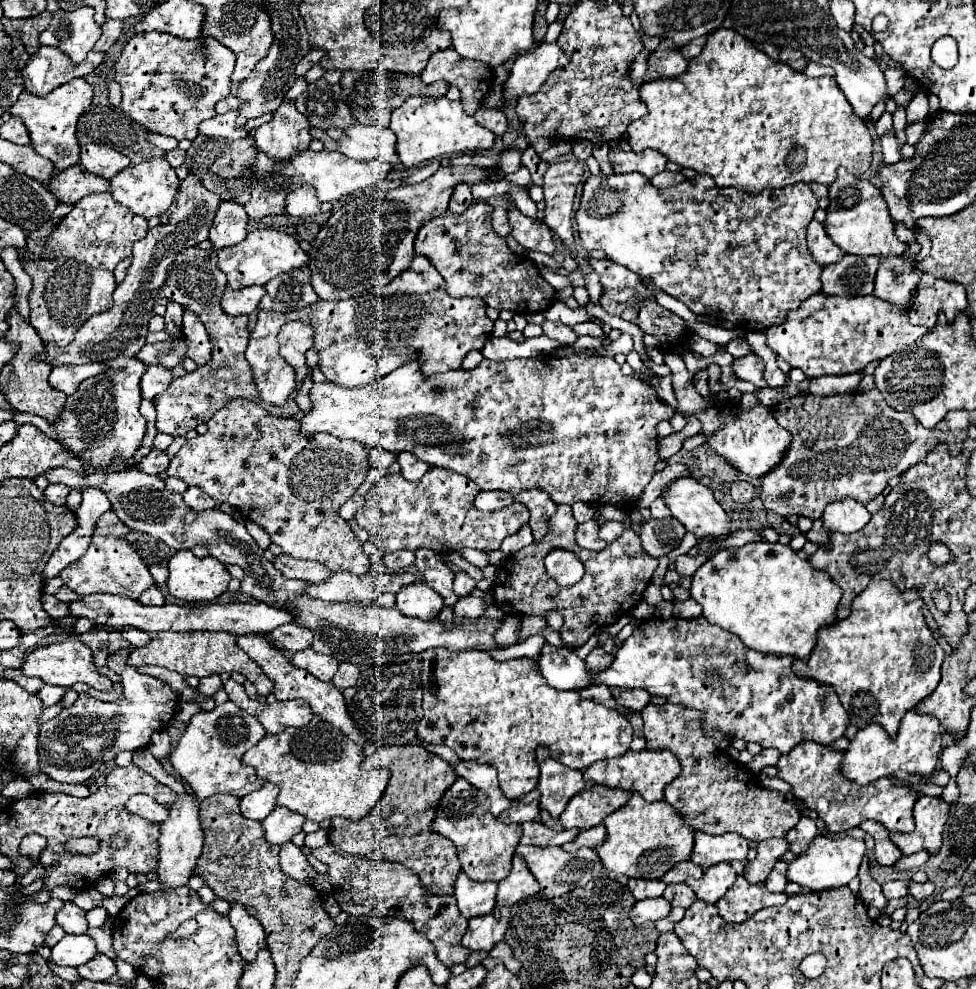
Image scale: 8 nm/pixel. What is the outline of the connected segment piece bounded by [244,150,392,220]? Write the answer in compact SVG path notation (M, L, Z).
M306 150L306 152L296 154L290 162L284 162L284 164L272 162L264 152L258 152L256 166L254 166L258 186L252 190L252 196L244 204L244 208L246 208L246 214L250 216L250 220L260 220L260 218L272 216L272 214L284 214L288 192L292 192L304 184L310 184L316 188L316 196L320 202L334 202L340 196L352 194L354 190L382 182L390 170L392 170L392 164L380 162L380 158L376 158L372 162L356 162L352 158L344 158L342 152L328 152L328 150L322 150L322 152Z

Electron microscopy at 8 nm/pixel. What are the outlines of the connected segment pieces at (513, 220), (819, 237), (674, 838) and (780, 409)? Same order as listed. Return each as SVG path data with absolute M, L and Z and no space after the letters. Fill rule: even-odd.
M510 206L510 224L512 224L512 236L526 248L526 250L538 250L548 256L556 252L556 240L552 230L540 220L534 222L532 218L524 216L520 210Z
M812 220L812 224L808 226L808 248L812 250L814 260L818 264L822 264L822 266L836 264L844 256L840 246L836 246L830 240L830 236L824 230L824 226L820 222L816 222L816 220Z
M632 794L630 802L604 818L606 840L596 846L606 870L624 874L628 878L658 880L674 864L688 860L694 846L692 828L684 826L684 820L664 800L648 804L640 794Z
M876 388L870 392L848 392L836 396L800 394L778 402L772 410L778 424L792 434L792 444L784 460L772 472L760 478L760 498L768 510L780 516L798 514L816 520L822 518L824 508L830 502L836 502L840 498L854 498L862 504L868 504L878 494L882 494L888 484L888 478L900 476L904 470L924 460L924 456L936 444L948 440L948 434L940 428L922 428L910 410L892 410Z

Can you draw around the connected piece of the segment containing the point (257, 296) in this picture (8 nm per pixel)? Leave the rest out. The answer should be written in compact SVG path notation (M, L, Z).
M250 286L250 288L242 288L242 290L226 288L226 292L222 296L222 310L230 316L252 314L258 308L264 294L266 294L266 290L262 286Z

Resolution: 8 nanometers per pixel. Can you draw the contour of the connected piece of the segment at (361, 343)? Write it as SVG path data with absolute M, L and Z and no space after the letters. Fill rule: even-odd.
M414 256L410 268L402 272L398 278L394 278L390 284L382 288L380 296L358 296L348 298L340 302L324 302L318 300L316 304L310 304L302 310L294 310L288 314L276 314L268 310L258 312L258 328L264 330L264 324L286 324L290 320L298 320L304 324L310 324L314 328L314 344L320 352L320 370L326 376L328 382L334 382L344 388L356 388L372 384L376 378L382 378L384 374L390 374L392 370L400 368L402 364L410 360L422 362L422 374L432 376L438 372L458 370L462 366L462 360L470 350L482 350L486 340L492 334L494 322L486 316L486 302L482 298L452 298L446 292L444 278L434 270L434 266L424 256ZM412 306L416 306L416 316L408 316L412 312ZM410 318L416 318L412 322L414 326L408 326Z

